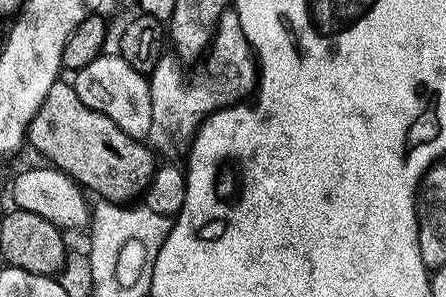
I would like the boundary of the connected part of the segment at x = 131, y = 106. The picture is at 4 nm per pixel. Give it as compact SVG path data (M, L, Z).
M103 54L79 73L73 80L80 101L88 109L101 113L125 134L136 140L146 141L152 127L150 79L132 69L119 54Z

